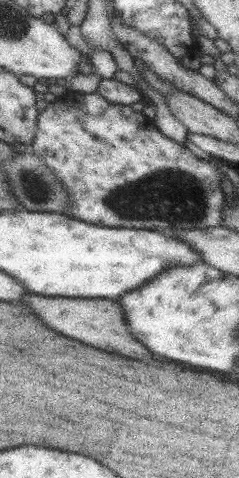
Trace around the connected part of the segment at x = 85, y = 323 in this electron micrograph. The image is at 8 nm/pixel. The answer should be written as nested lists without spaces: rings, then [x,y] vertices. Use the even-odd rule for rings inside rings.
[[[30,293],[24,296],[21,302],[30,304],[38,312],[38,316],[46,324],[50,324],[50,328],[62,332],[64,336],[86,342],[96,348],[106,348],[110,352],[118,352],[122,356],[134,356],[140,360],[156,358],[154,352],[146,350],[146,346],[140,344],[130,334],[131,330],[127,323],[124,307],[118,299],[51,297]]]

